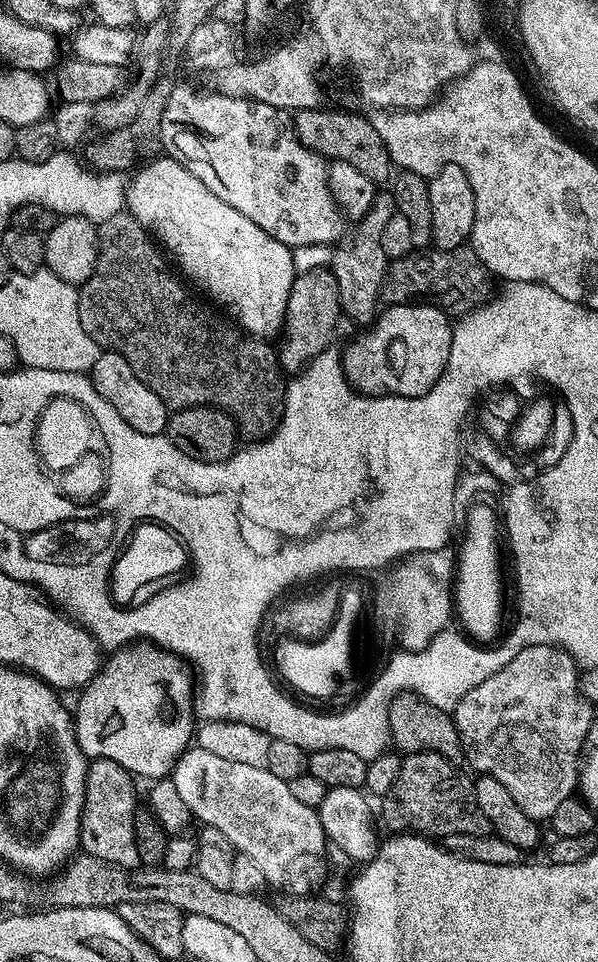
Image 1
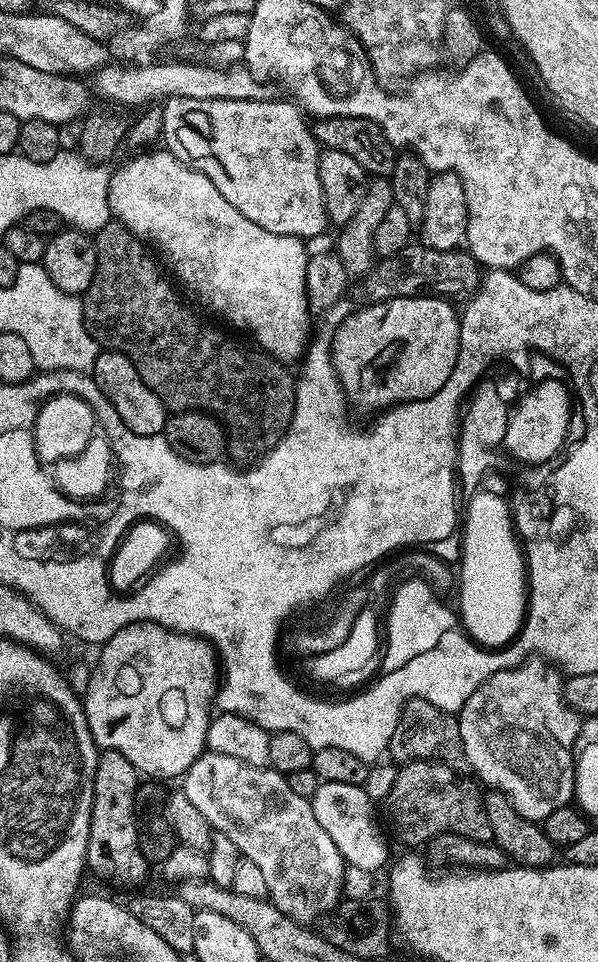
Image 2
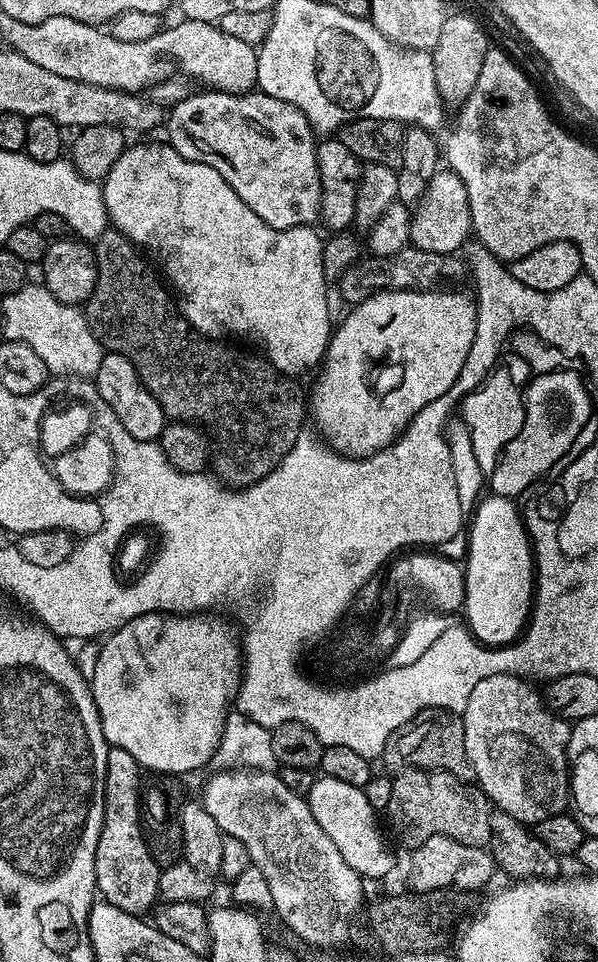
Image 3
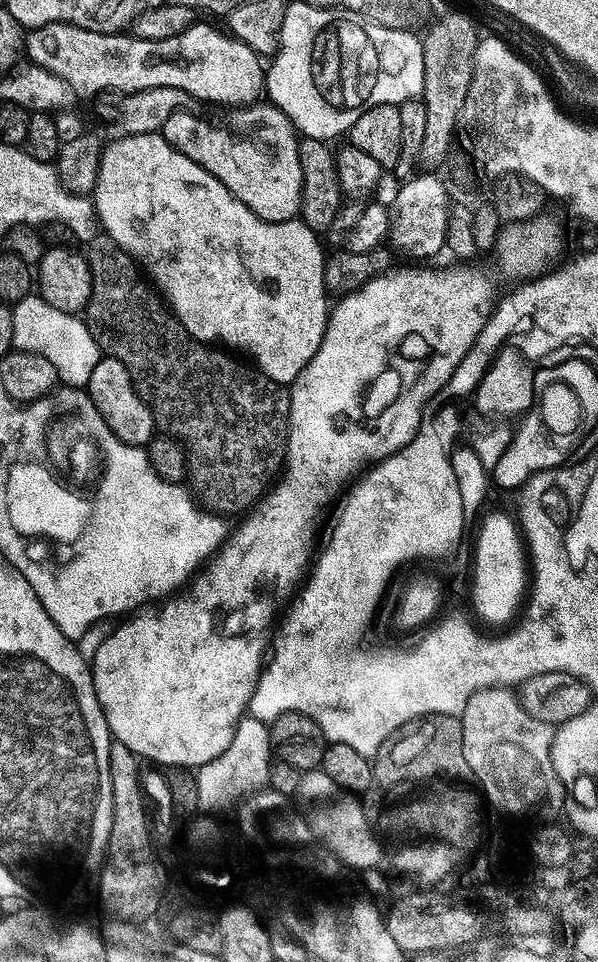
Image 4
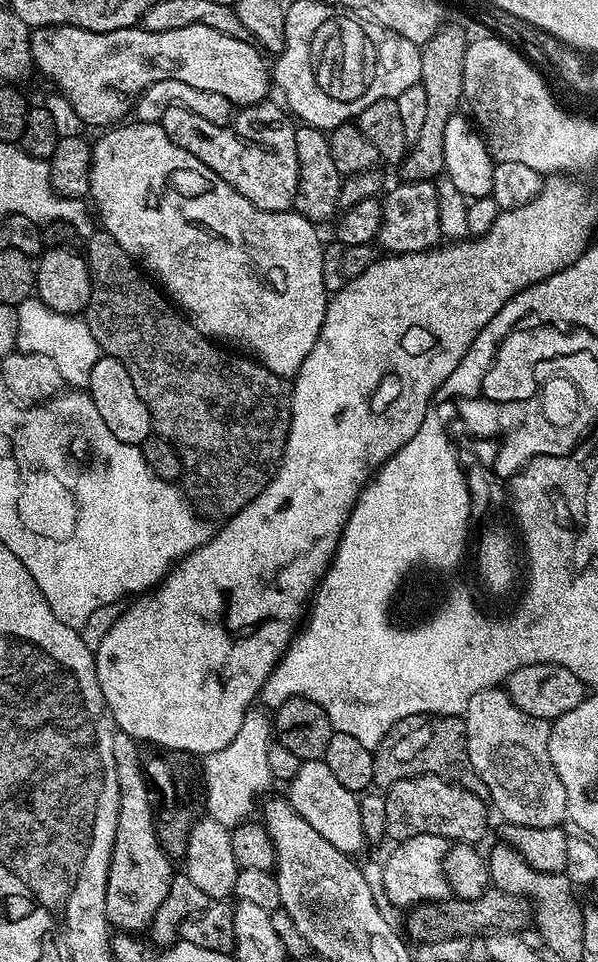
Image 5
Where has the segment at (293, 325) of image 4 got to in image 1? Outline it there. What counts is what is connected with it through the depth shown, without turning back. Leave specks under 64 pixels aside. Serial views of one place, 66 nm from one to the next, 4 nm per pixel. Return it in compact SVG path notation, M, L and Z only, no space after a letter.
M174 159L149 160L136 174L126 184L126 208L132 213L132 217L148 229L170 256L172 251L171 259L180 263L181 270L198 287L205 288L222 307L228 308L227 315L245 332L261 338L272 338L275 332L277 335L284 327L287 300L290 298L292 283L298 275L293 249L278 242L278 238L266 234L266 230L250 222L246 214L238 214L234 206L222 202L222 198L218 198L214 190L198 182L198 178L194 178L194 174L186 170L186 166Z

